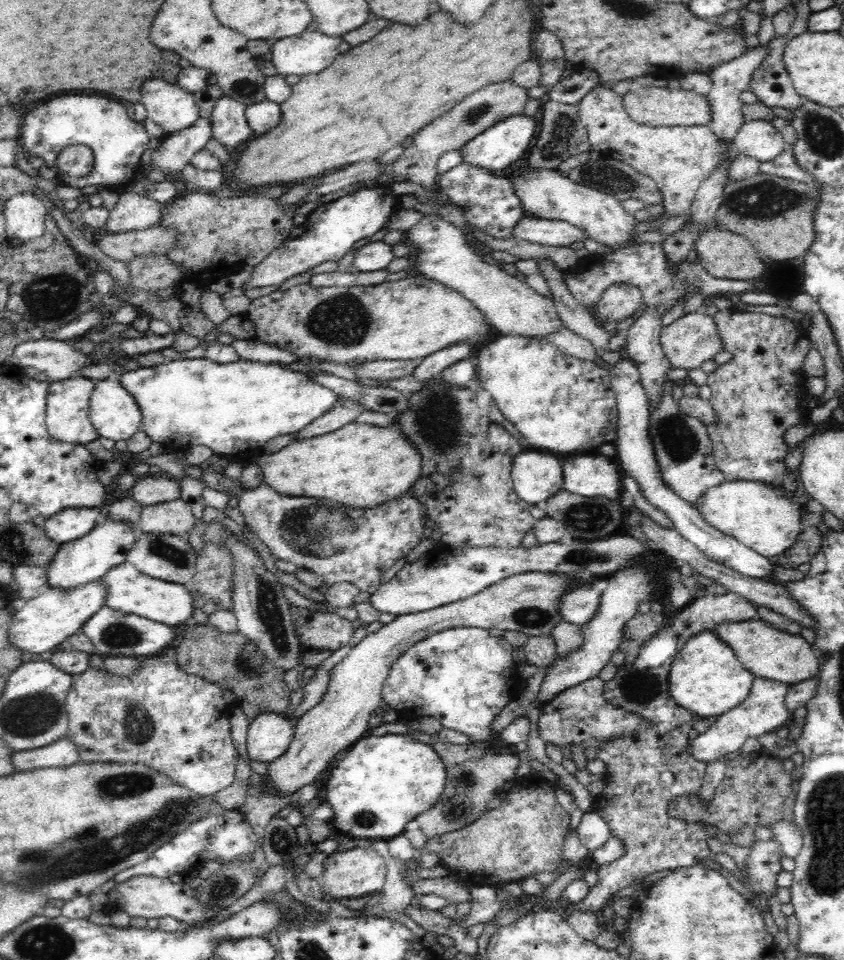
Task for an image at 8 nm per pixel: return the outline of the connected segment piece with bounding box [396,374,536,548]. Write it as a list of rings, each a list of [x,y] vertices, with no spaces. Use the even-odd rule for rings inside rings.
[[[441,374],[423,383],[424,387],[420,391],[408,395],[410,408],[396,416],[396,430],[402,432],[404,438],[408,438],[424,458],[423,473],[408,494],[426,506],[429,524],[438,525],[445,545],[492,548],[520,546],[522,538],[532,530],[536,519],[530,513],[531,505],[524,502],[514,490],[511,478],[512,457],[494,450],[488,442],[488,431],[492,423],[488,412],[478,406],[476,393],[446,383]]]

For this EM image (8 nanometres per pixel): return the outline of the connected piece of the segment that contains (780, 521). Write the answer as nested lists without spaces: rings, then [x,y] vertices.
[[[746,480],[727,481],[708,488],[696,502],[698,511],[714,529],[733,536],[742,544],[765,556],[778,556],[796,544],[802,531],[801,500],[790,499],[764,483]]]

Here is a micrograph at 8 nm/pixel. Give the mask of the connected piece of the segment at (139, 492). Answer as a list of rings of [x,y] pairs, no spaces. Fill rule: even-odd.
[[[164,473],[140,479],[131,491],[131,498],[142,506],[180,499],[180,480]]]

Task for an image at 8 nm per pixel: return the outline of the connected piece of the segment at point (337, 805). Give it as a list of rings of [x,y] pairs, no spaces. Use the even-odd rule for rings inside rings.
[[[366,734],[352,745],[346,756],[340,759],[328,774],[324,788],[327,792],[325,803],[329,804],[334,812],[334,817],[329,820],[331,828],[335,833],[356,840],[388,840],[403,835],[408,822],[430,810],[439,801],[446,786],[446,779],[447,766],[429,744],[418,742],[413,736],[405,734]]]

